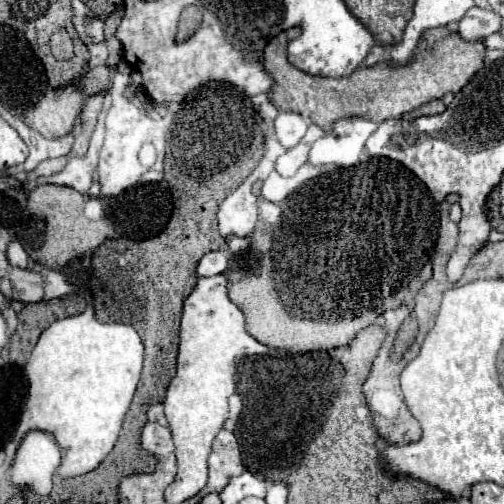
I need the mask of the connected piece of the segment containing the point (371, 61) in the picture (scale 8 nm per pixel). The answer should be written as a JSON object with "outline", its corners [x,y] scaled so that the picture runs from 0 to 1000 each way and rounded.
{"outline":[[[746,87],[746,91],[738,95],[738,103],[734,103],[734,111],[726,111],[726,119],[722,119],[722,131],[742,131],[742,127],[758,123],[758,119],[766,115],[766,103],[770,103],[770,95],[766,95],[766,91],[758,91],[758,87]]]}

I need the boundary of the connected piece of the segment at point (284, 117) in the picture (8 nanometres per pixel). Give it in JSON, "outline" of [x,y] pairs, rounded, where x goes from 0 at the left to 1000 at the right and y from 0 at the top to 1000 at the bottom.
{"outline":[[[556,222],[544,238],[544,258],[548,258],[548,270],[556,278],[556,286],[563,294],[579,294],[587,290],[599,270],[607,266],[615,242],[603,238],[595,226],[587,222]]]}

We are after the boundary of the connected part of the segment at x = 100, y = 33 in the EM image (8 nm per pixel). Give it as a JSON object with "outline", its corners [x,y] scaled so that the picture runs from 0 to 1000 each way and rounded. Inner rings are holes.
{"outline":[[[198,36],[175,40],[175,63],[179,63],[179,71],[183,71],[187,79],[202,83],[202,79],[206,79],[206,44],[202,44]]]}

